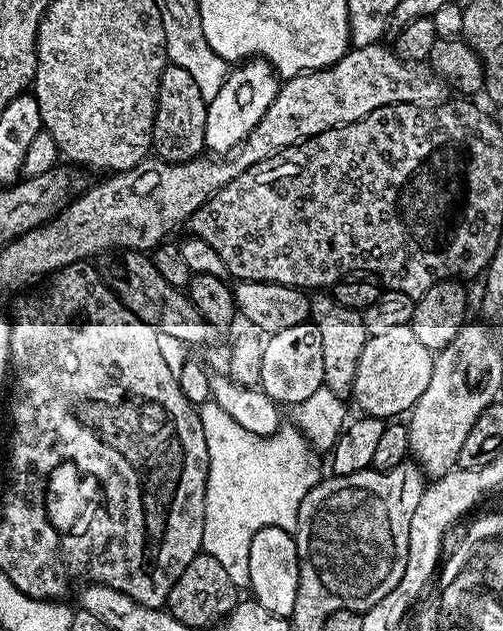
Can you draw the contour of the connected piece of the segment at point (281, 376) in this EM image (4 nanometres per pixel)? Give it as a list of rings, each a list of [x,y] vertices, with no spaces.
[[[310,322],[289,326],[289,330],[270,333],[261,354],[258,387],[280,406],[294,406],[324,387],[325,358],[321,358],[321,330]]]

